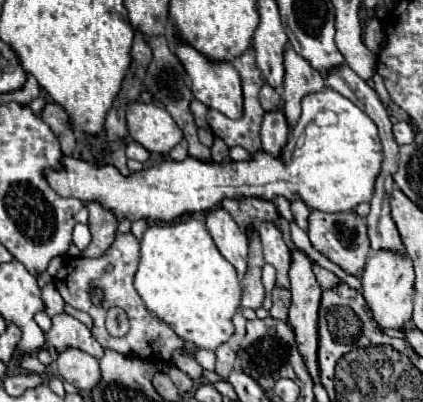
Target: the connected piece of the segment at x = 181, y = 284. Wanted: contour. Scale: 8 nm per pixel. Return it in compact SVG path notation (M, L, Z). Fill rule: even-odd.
M191 217L189 221L179 221L179 223L171 223L171 225L149 225L147 231L143 233L141 237L141 259L139 259L139 269L137 269L137 275L135 275L135 289L139 293L139 297L143 299L145 307L149 309L151 315L157 315L161 321L165 321L183 341L191 341L193 345L197 345L199 349L209 349L209 351L215 351L219 345L227 343L229 337L233 335L233 315L237 313L239 309L239 303L241 303L241 287L239 287L239 279L237 279L237 273L235 273L235 267L219 253L219 249L215 247L207 227L203 221Z

